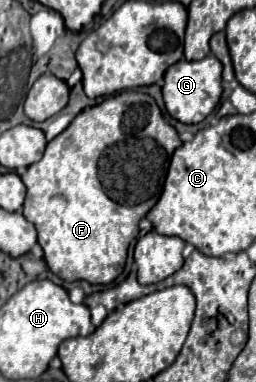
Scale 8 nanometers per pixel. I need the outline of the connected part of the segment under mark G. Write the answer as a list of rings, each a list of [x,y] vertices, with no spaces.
[[[208,55],[200,61],[184,61],[180,59],[176,65],[168,67],[164,75],[164,103],[170,117],[180,123],[200,123],[212,109],[218,105],[222,95],[222,65],[214,55]]]

